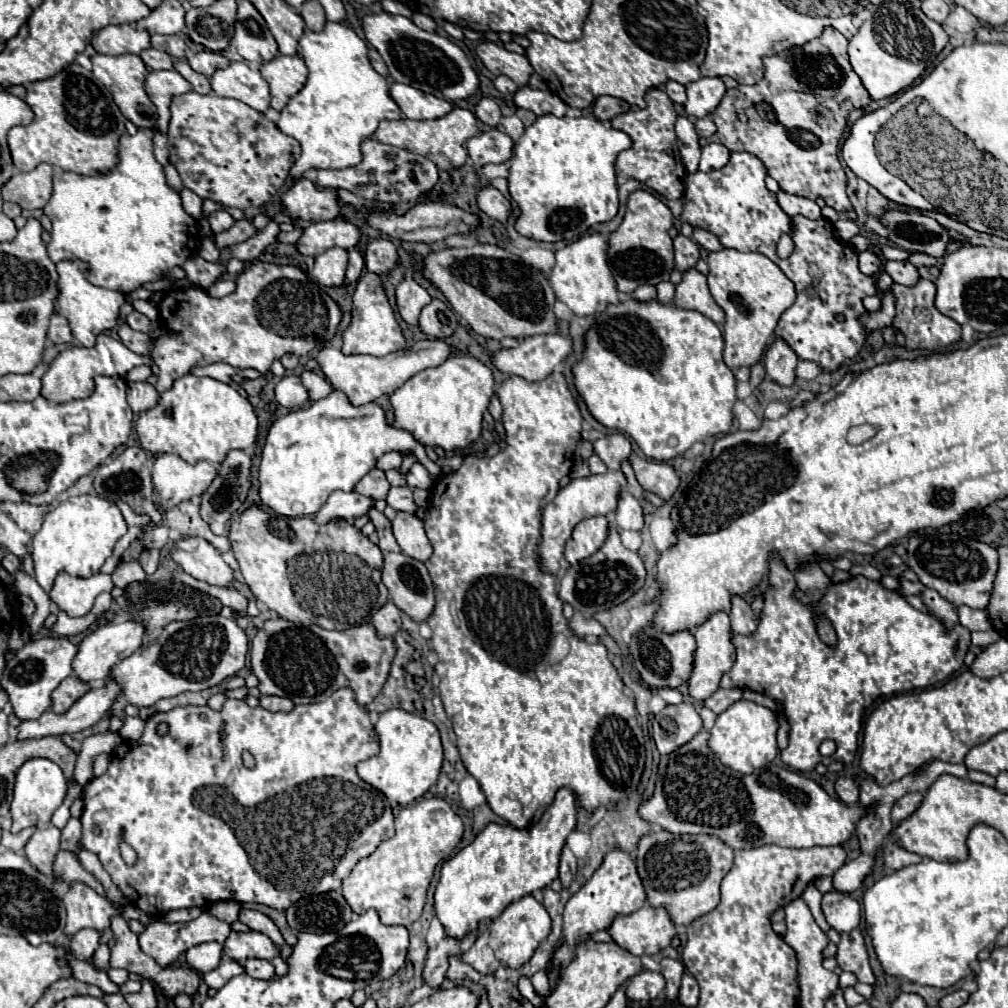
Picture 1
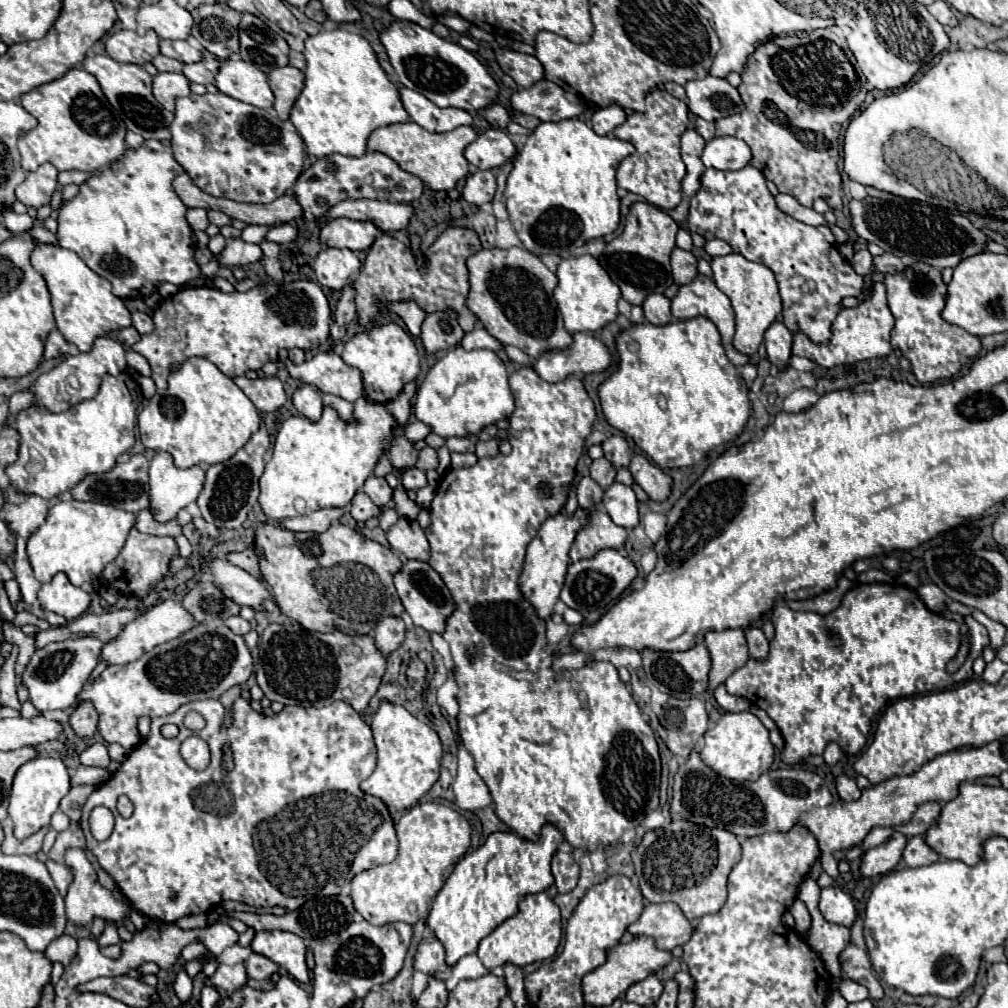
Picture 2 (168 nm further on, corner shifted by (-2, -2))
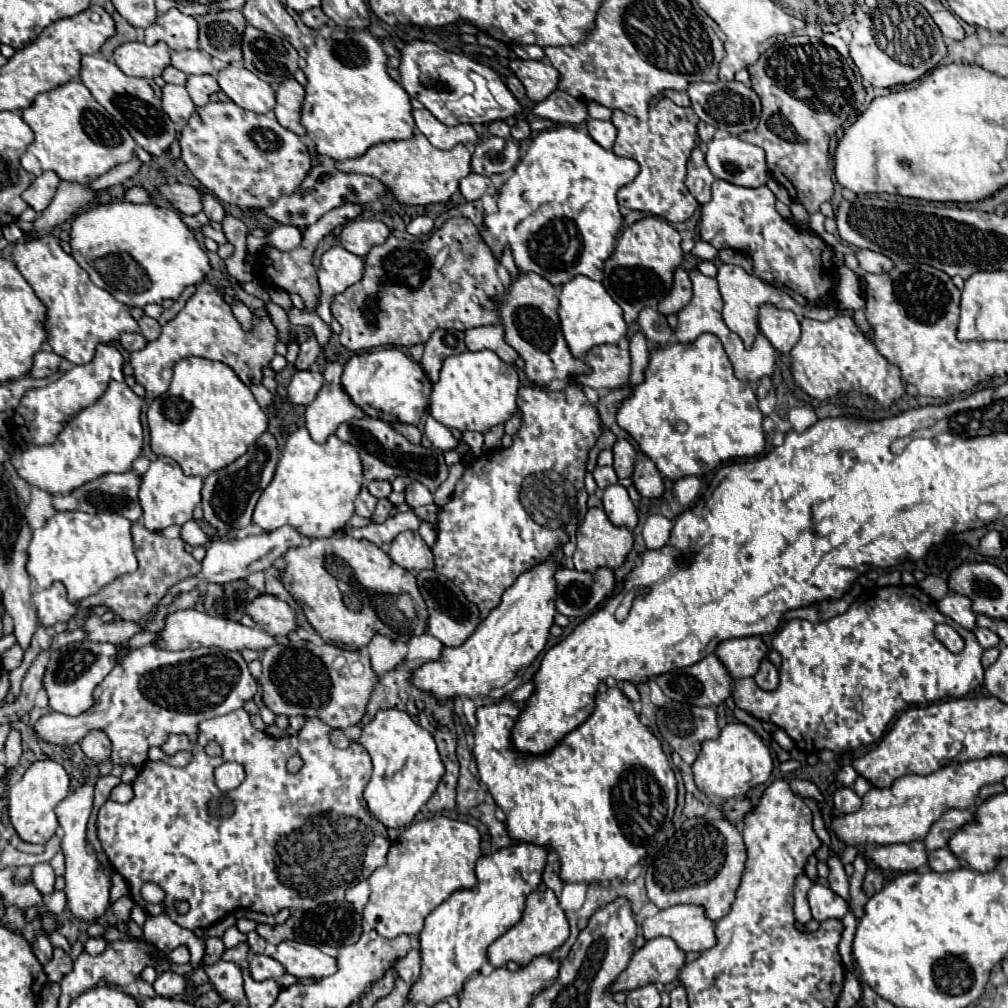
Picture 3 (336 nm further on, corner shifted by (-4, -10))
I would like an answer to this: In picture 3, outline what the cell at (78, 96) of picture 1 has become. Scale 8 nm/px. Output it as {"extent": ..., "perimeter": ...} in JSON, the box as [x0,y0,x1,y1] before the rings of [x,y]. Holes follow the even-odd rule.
{"extent":[20,80,134,184],"perimeter":[[[70,80],[38,94],[34,104],[22,110],[22,118],[32,128],[34,142],[26,148],[20,162],[22,168],[34,176],[52,170],[62,180],[88,184],[134,156],[134,138],[90,96],[90,90],[80,80]]]}

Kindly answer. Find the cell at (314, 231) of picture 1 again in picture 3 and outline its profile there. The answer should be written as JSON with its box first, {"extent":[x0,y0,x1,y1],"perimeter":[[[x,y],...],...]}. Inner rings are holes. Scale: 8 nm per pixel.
{"extent":[340,218,390,256],"perimeter":[[[356,218],[348,222],[340,234],[340,244],[356,256],[366,256],[374,246],[390,236],[390,228],[380,220]]]}

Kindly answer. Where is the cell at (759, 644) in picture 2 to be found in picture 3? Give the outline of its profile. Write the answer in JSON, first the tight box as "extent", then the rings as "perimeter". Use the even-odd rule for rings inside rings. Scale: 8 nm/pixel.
{"extent":[754,658,778,690],"perimeter":[[[768,658],[760,664],[760,670],[756,672],[754,680],[756,680],[756,684],[762,690],[774,690],[774,688],[778,688],[778,670],[774,668],[774,664]]]}

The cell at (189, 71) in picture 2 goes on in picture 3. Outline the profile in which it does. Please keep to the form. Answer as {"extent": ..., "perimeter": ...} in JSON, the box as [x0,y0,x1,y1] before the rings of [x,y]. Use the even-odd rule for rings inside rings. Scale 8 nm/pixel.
{"extent":[186,74,220,106],"perimeter":[[[204,74],[204,76],[188,76],[186,90],[196,106],[204,106],[210,102],[210,96],[220,90],[220,86],[214,76]]]}

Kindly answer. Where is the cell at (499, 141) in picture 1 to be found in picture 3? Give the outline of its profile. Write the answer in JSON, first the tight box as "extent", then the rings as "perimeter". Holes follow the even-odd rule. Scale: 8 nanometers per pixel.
{"extent":[472,136,520,176],"perimeter":[[[490,136],[486,142],[480,142],[472,154],[472,170],[482,176],[506,174],[514,170],[518,162],[520,148],[512,138]]]}

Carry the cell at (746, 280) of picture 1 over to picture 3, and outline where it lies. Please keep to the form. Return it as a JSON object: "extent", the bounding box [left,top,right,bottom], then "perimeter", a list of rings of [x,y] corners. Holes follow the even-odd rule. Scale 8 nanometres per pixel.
{"extent":[716,264,838,348],"perimeter":[[[722,264],[722,266],[718,268],[716,280],[718,280],[720,292],[722,292],[722,298],[724,298],[722,318],[724,318],[726,326],[728,326],[732,332],[736,332],[736,334],[744,340],[746,348],[752,346],[754,336],[756,336],[756,332],[758,332],[758,308],[760,308],[760,304],[764,304],[764,302],[772,302],[776,308],[788,308],[788,310],[791,310],[796,314],[799,321],[803,320],[805,317],[818,321],[828,321],[838,315],[838,308],[835,306],[814,309],[802,307],[796,304],[796,301],[793,298],[786,296],[782,290],[774,288],[772,284],[762,282],[760,278],[748,274],[744,268],[734,266],[734,264]]]}

